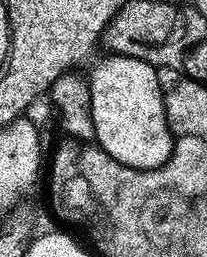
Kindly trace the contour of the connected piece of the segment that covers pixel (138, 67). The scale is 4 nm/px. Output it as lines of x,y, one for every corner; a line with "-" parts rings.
112,55
105,63
100,64
90,78
92,96
92,115
95,123
95,142
114,161
127,167
149,171
169,162
174,136
168,127
167,111
164,108
164,92
158,81
157,68
144,59
133,55

